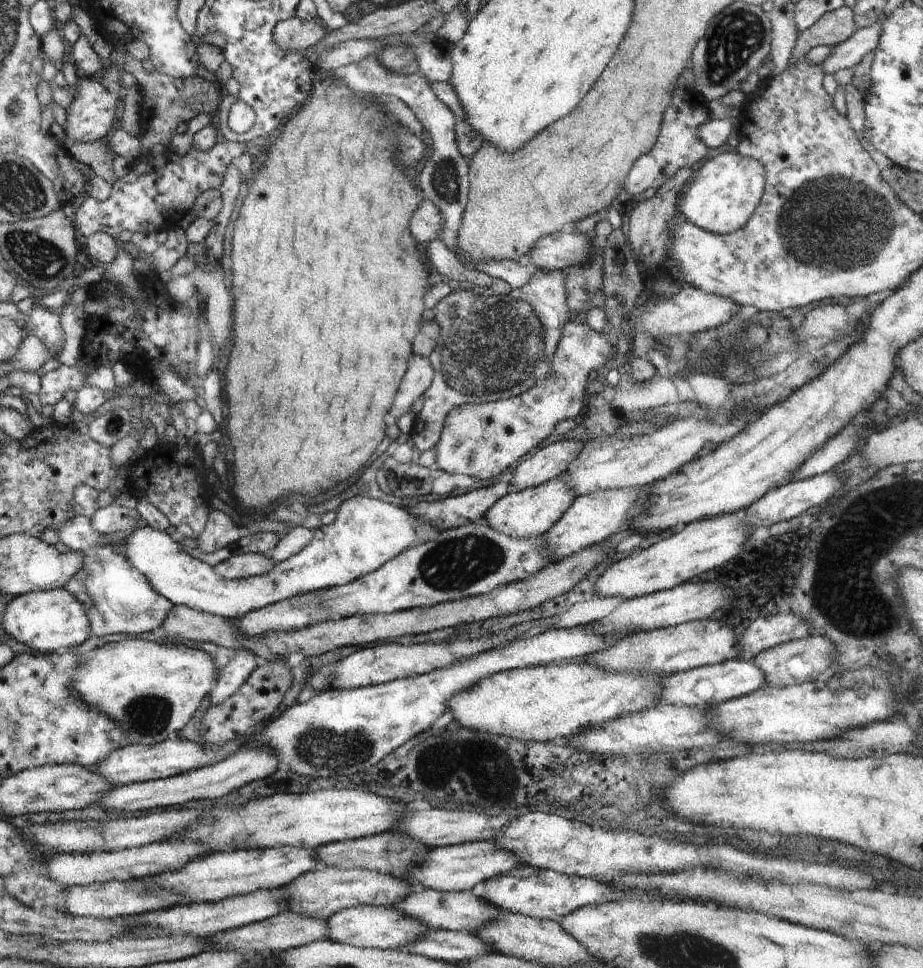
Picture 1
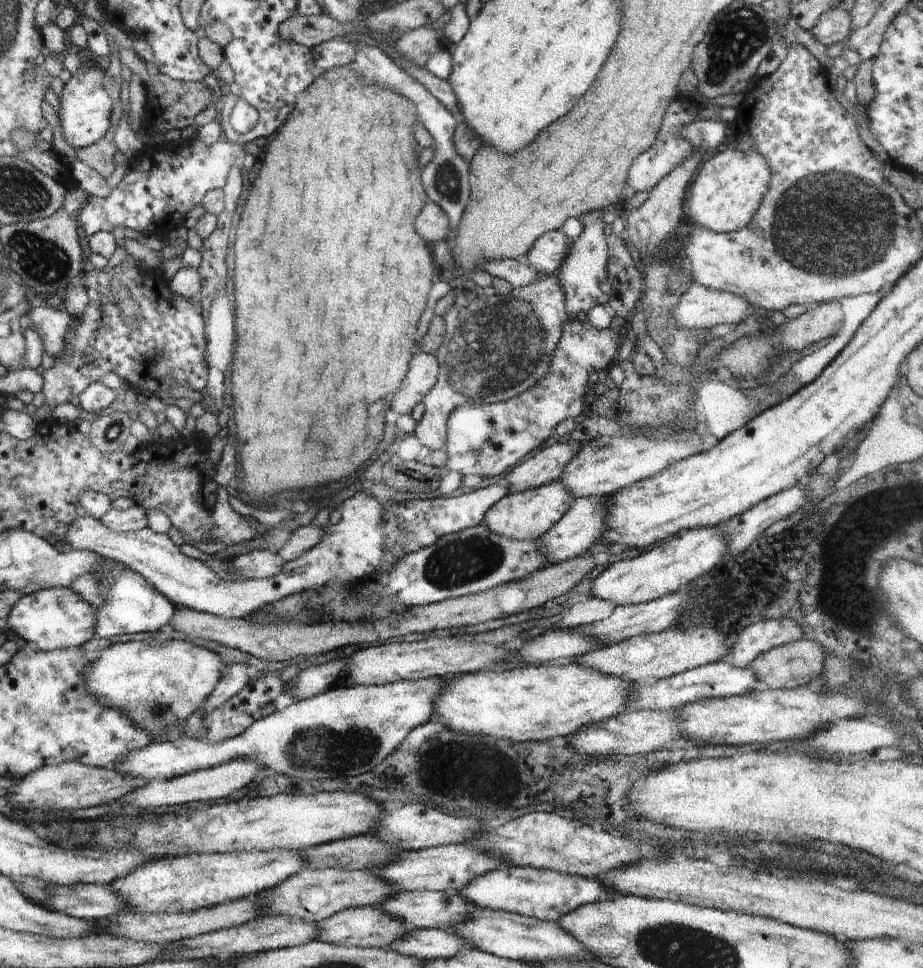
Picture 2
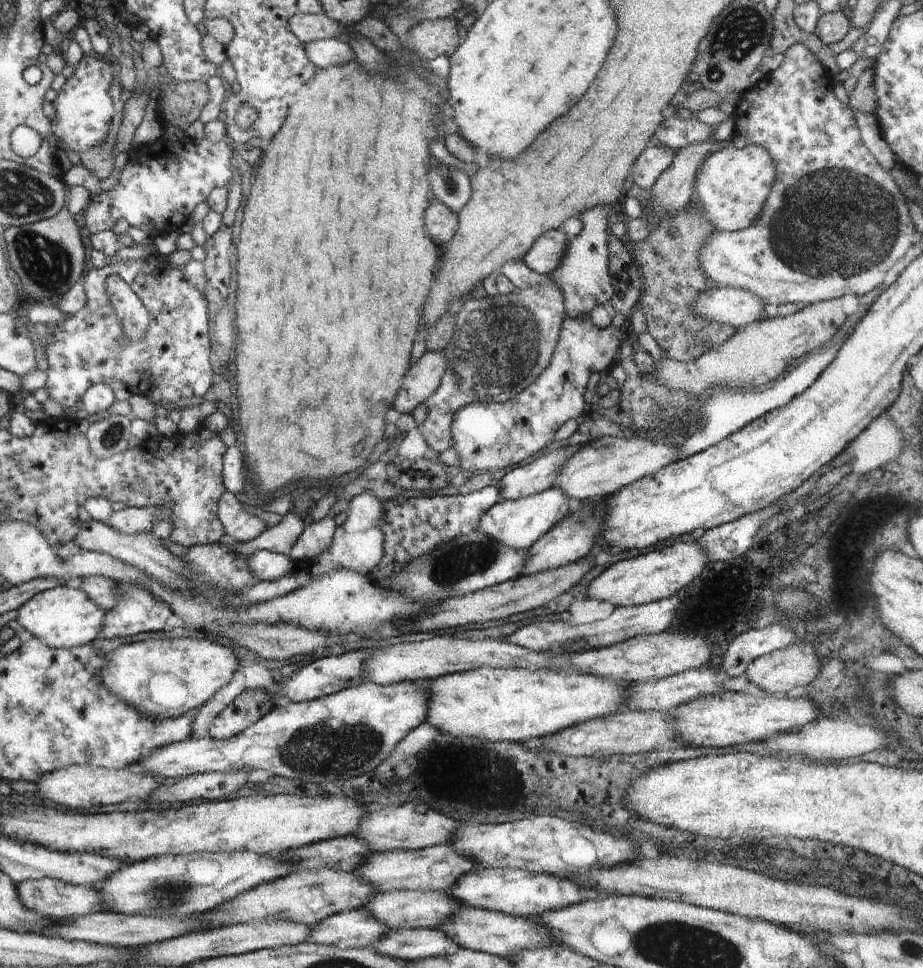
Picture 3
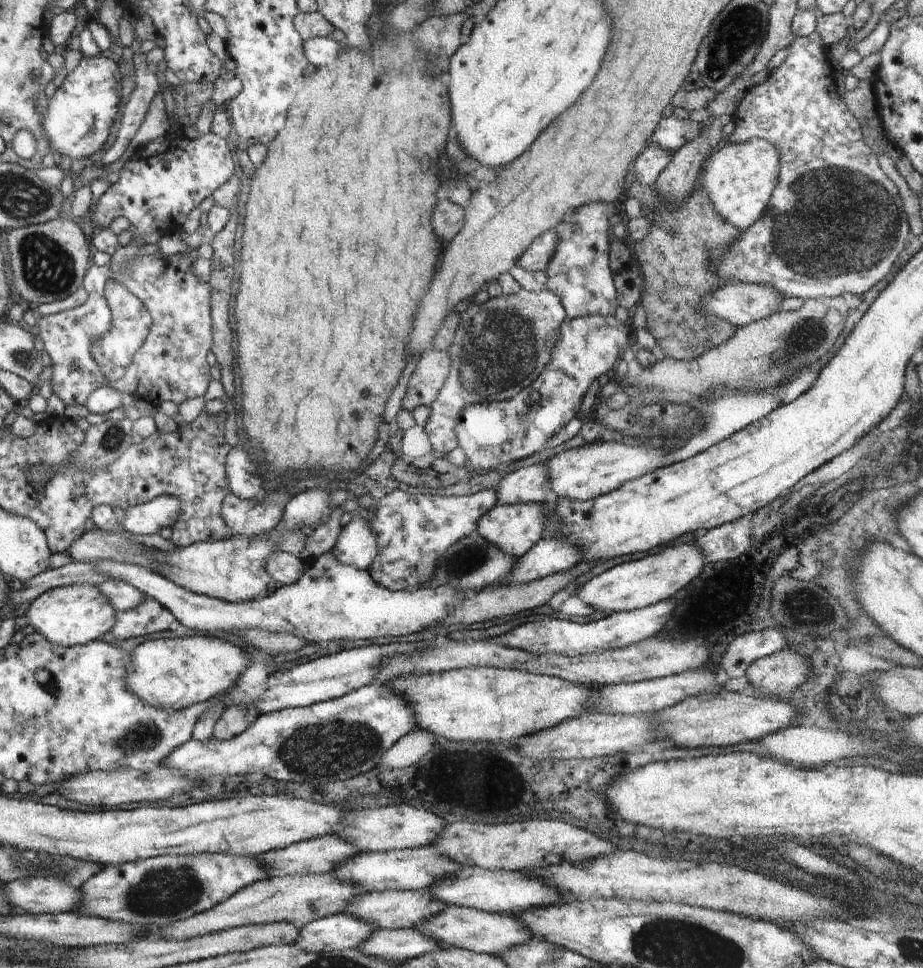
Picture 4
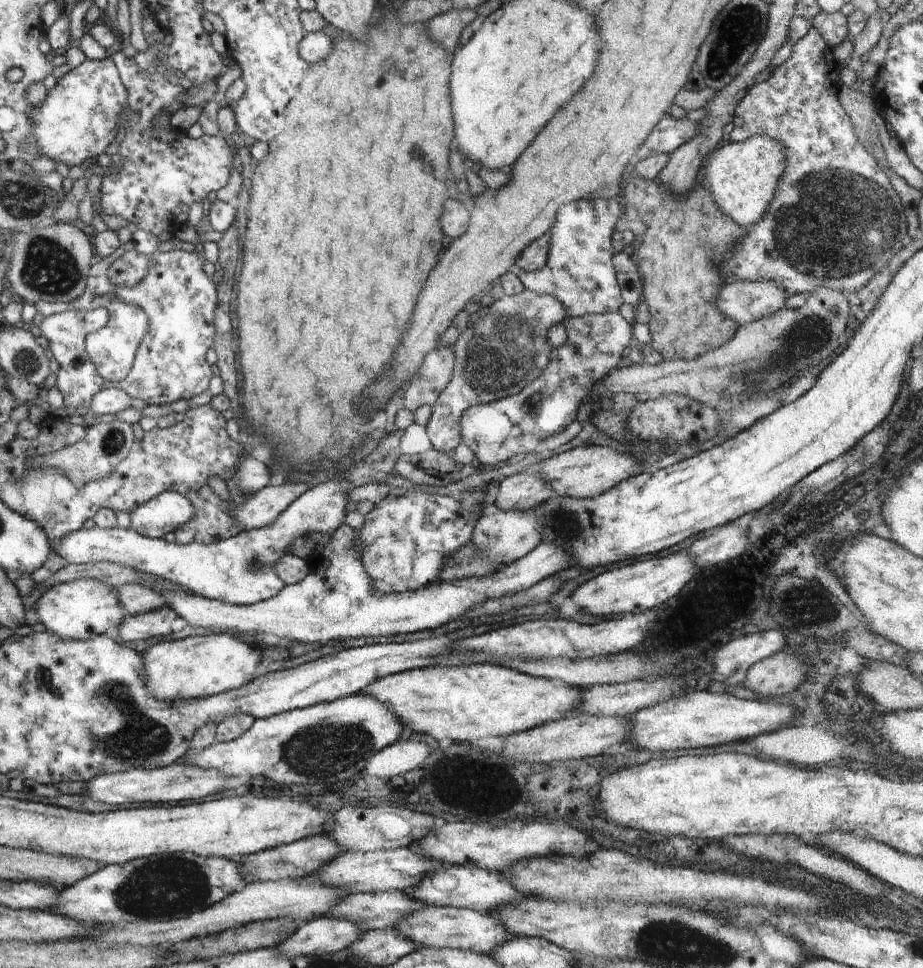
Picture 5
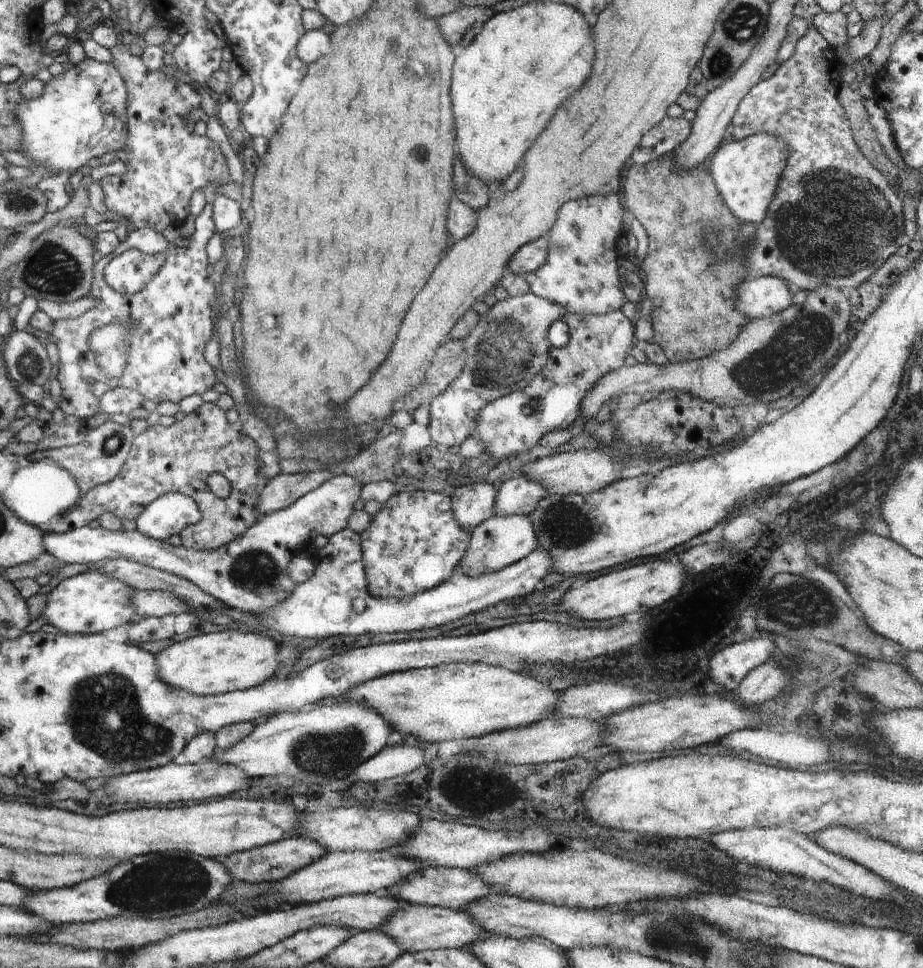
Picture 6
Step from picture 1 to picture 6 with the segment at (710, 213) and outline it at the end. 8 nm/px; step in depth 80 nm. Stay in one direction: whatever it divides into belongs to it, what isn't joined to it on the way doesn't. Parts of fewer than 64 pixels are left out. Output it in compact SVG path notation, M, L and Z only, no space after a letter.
M756 133L719 146L709 159L709 171L723 201L740 221L761 223L769 214L778 181L787 165L787 142L774 133Z

